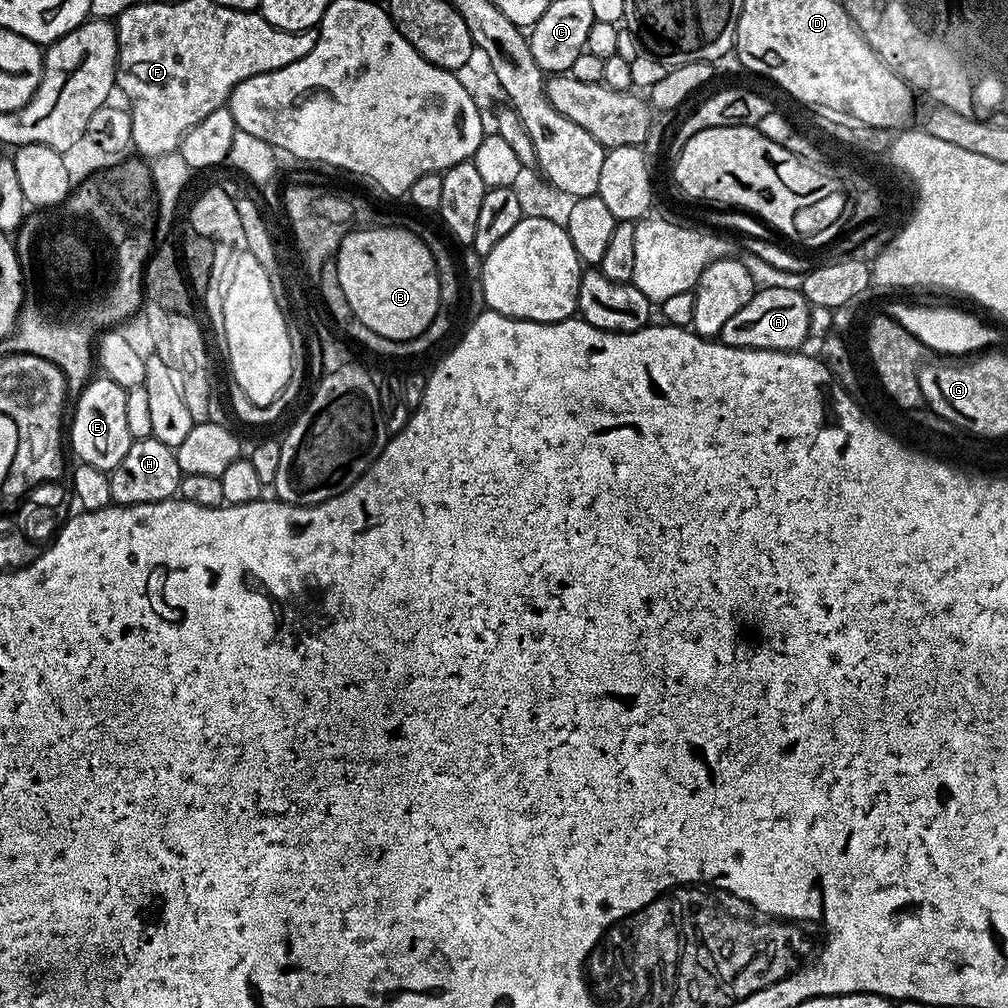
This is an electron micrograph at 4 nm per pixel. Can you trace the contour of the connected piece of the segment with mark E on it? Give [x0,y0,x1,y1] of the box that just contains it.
[72,374,133,472]

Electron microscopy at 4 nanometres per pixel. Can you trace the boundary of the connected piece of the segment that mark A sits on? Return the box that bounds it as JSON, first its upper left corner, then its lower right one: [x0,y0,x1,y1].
[718,287,810,352]

